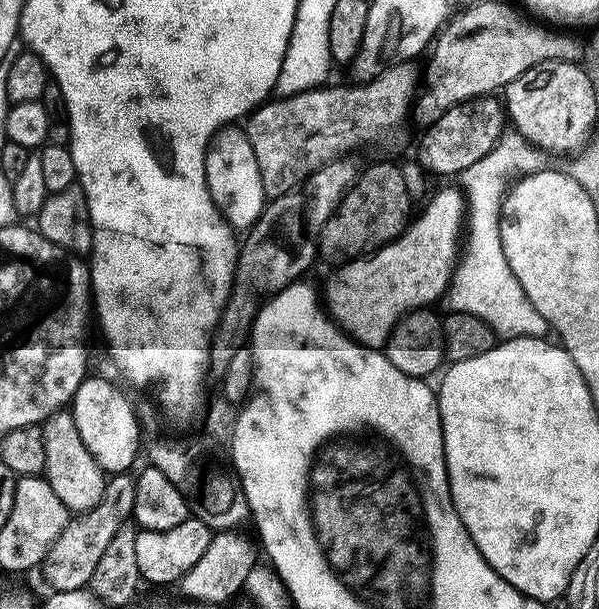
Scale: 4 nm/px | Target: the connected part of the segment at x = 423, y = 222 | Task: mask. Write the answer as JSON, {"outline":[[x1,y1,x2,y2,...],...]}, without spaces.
{"outline":[[458,188,455,189,443,189,439,194,436,195,435,198,432,199,431,202,427,205,427,210,424,211,423,214,416,216,414,220,408,224,407,228,403,230,403,234,397,238,396,241,392,241,390,245,386,245,383,249,378,249,377,252,370,254,362,259,356,259,353,261,348,261,342,267,336,268,339,269,335,273,335,278,331,281,331,286,327,289,327,305,331,308,331,313,335,316,333,318,334,324,338,326,340,330,346,336,354,339,358,344,368,348,368,349,377,349,382,350,384,346,387,344,387,336,391,333,391,328,393,328,396,323,398,323,400,317,403,316,404,313,411,312,412,309,417,309,423,306,426,306,427,301,435,301,439,296,444,296,445,290,449,285,449,265,447,269,447,261,454,262,457,257,457,245,455,249,455,236,460,236,461,233,461,218,465,213,465,198,460,192]]}

